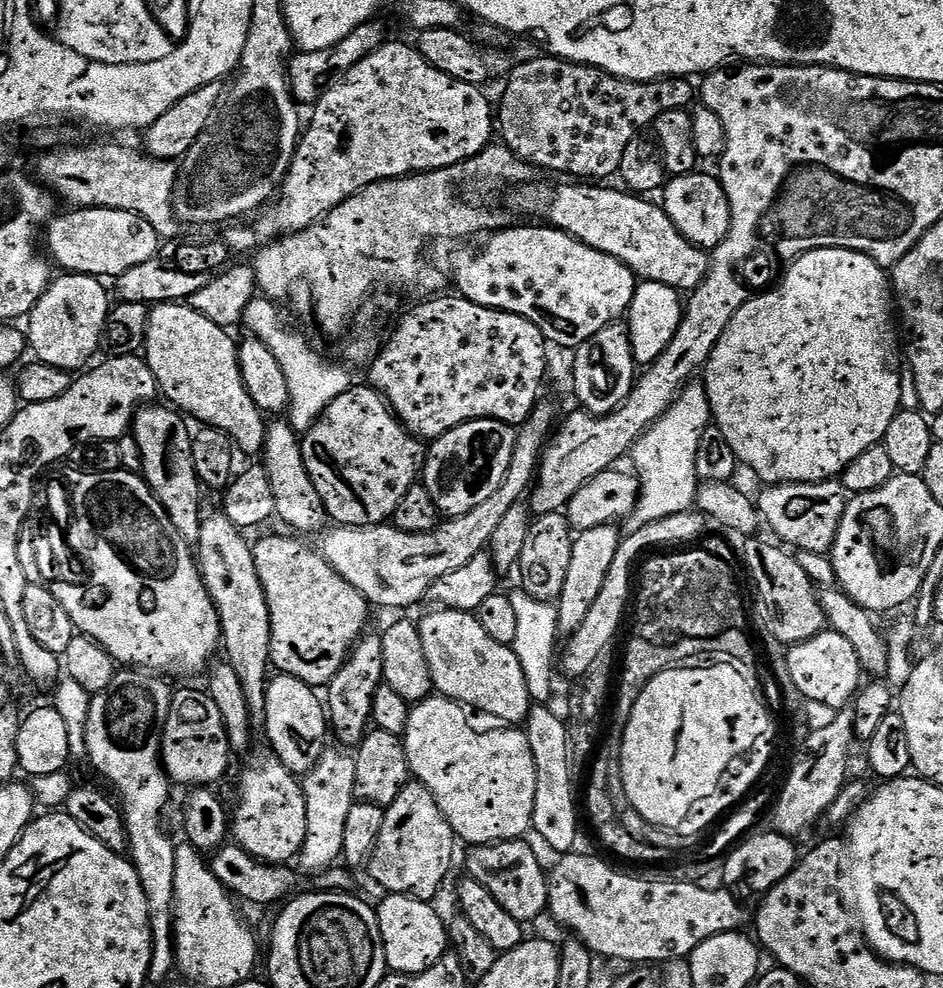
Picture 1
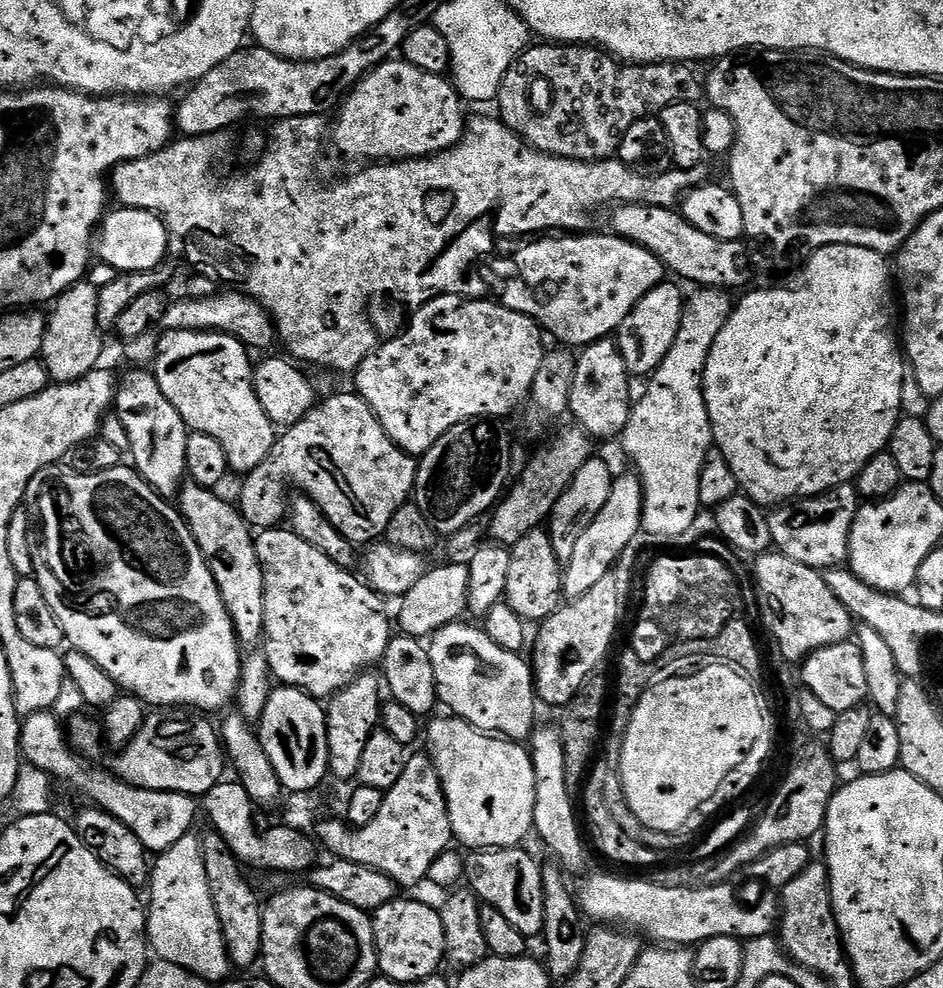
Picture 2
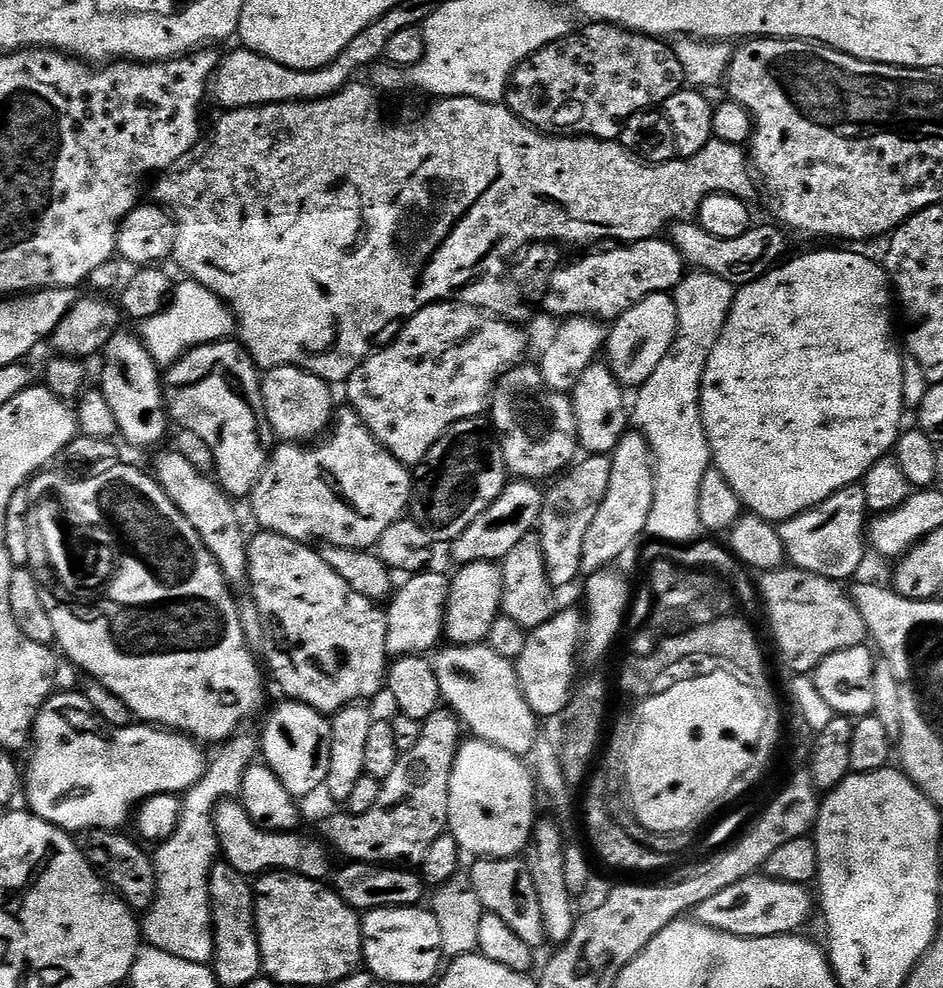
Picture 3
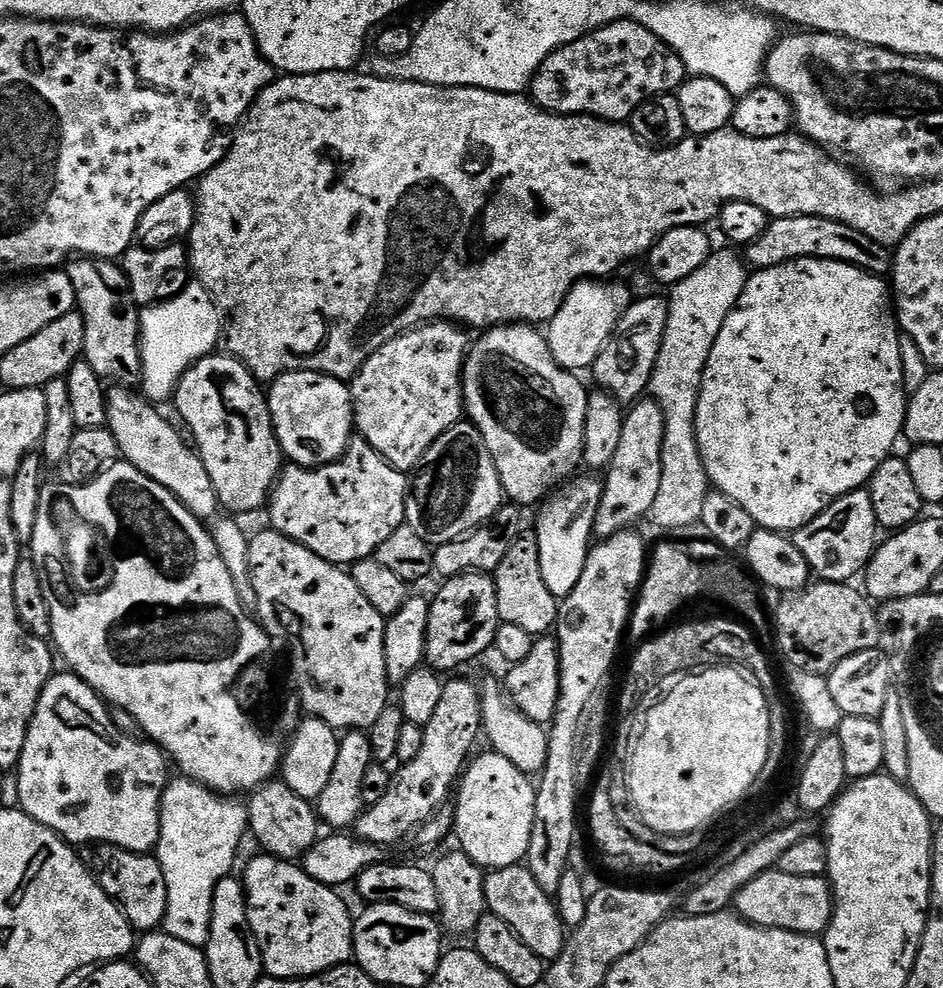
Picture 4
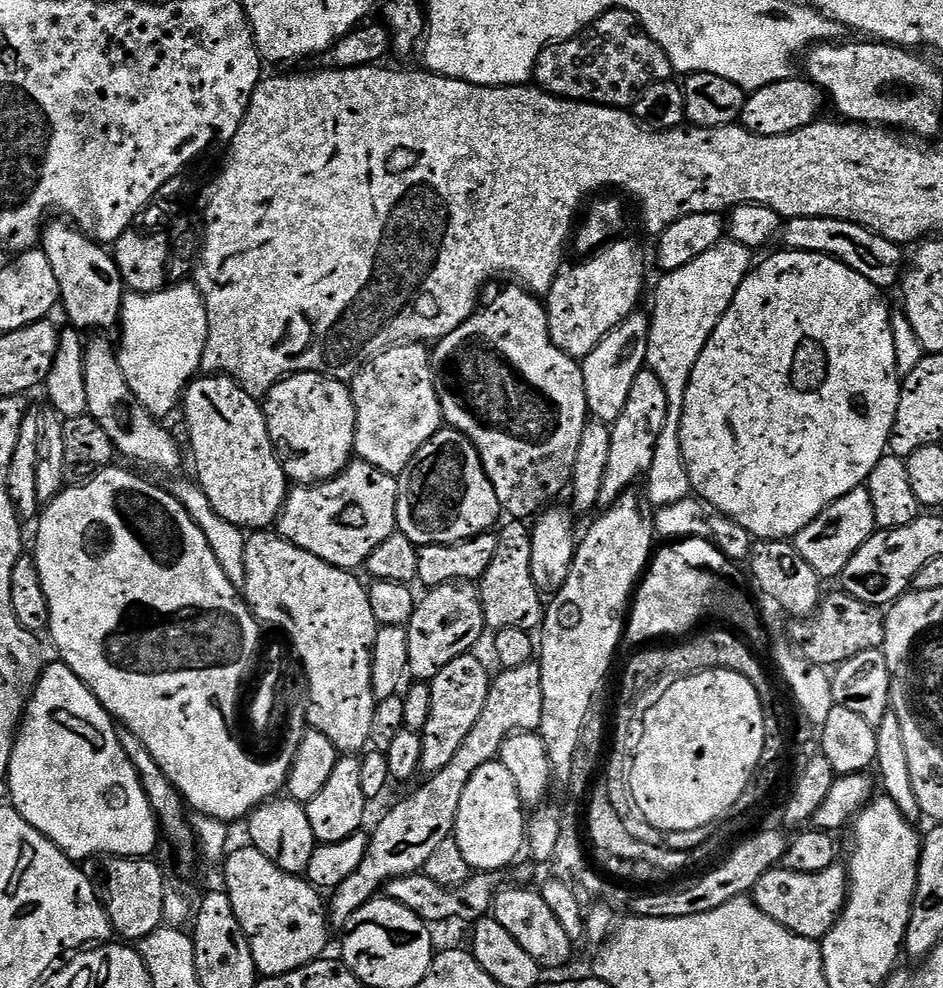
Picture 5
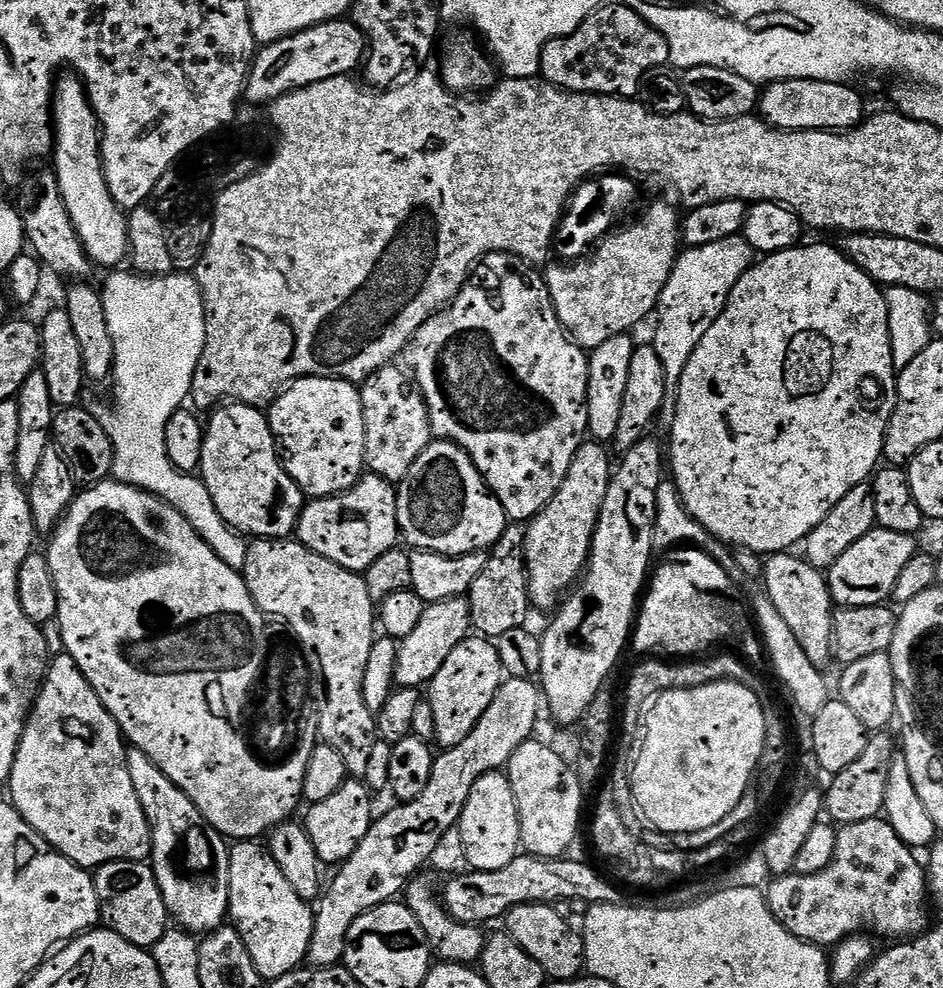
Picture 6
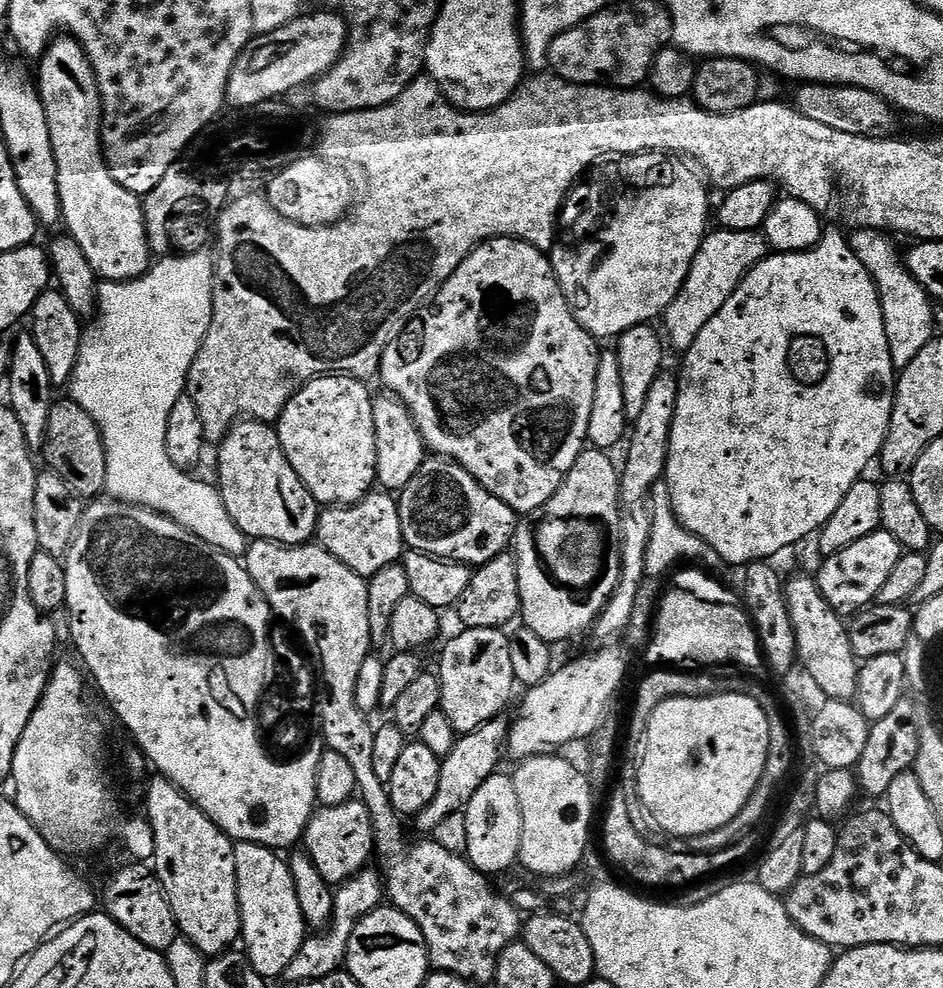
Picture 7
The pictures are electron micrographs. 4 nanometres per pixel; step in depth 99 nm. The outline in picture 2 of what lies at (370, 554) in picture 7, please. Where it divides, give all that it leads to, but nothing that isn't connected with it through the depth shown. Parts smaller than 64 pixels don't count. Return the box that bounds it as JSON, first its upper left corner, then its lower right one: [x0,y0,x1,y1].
[238,391,417,546]

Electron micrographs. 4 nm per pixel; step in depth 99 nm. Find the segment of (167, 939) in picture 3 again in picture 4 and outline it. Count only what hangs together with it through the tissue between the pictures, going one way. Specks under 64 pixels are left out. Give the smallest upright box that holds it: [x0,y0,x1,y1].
[154,778,249,948]

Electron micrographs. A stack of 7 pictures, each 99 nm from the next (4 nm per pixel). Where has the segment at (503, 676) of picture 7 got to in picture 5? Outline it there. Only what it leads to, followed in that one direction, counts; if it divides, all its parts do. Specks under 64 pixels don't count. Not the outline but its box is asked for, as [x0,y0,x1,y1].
[422,654,493,773]

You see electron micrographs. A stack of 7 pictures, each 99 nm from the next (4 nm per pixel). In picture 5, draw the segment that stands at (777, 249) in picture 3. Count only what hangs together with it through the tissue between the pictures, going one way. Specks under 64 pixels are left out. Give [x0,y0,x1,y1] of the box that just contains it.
[783,216,906,290]

